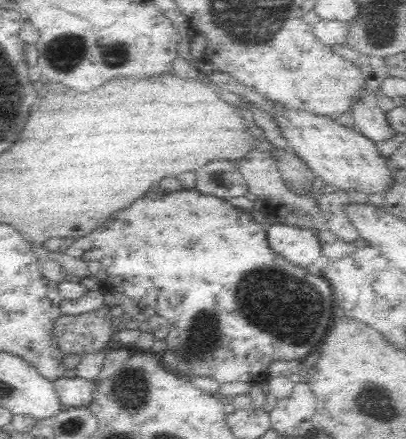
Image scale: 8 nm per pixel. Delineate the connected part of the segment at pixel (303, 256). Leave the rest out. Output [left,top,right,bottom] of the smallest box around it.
[266,224,322,270]

